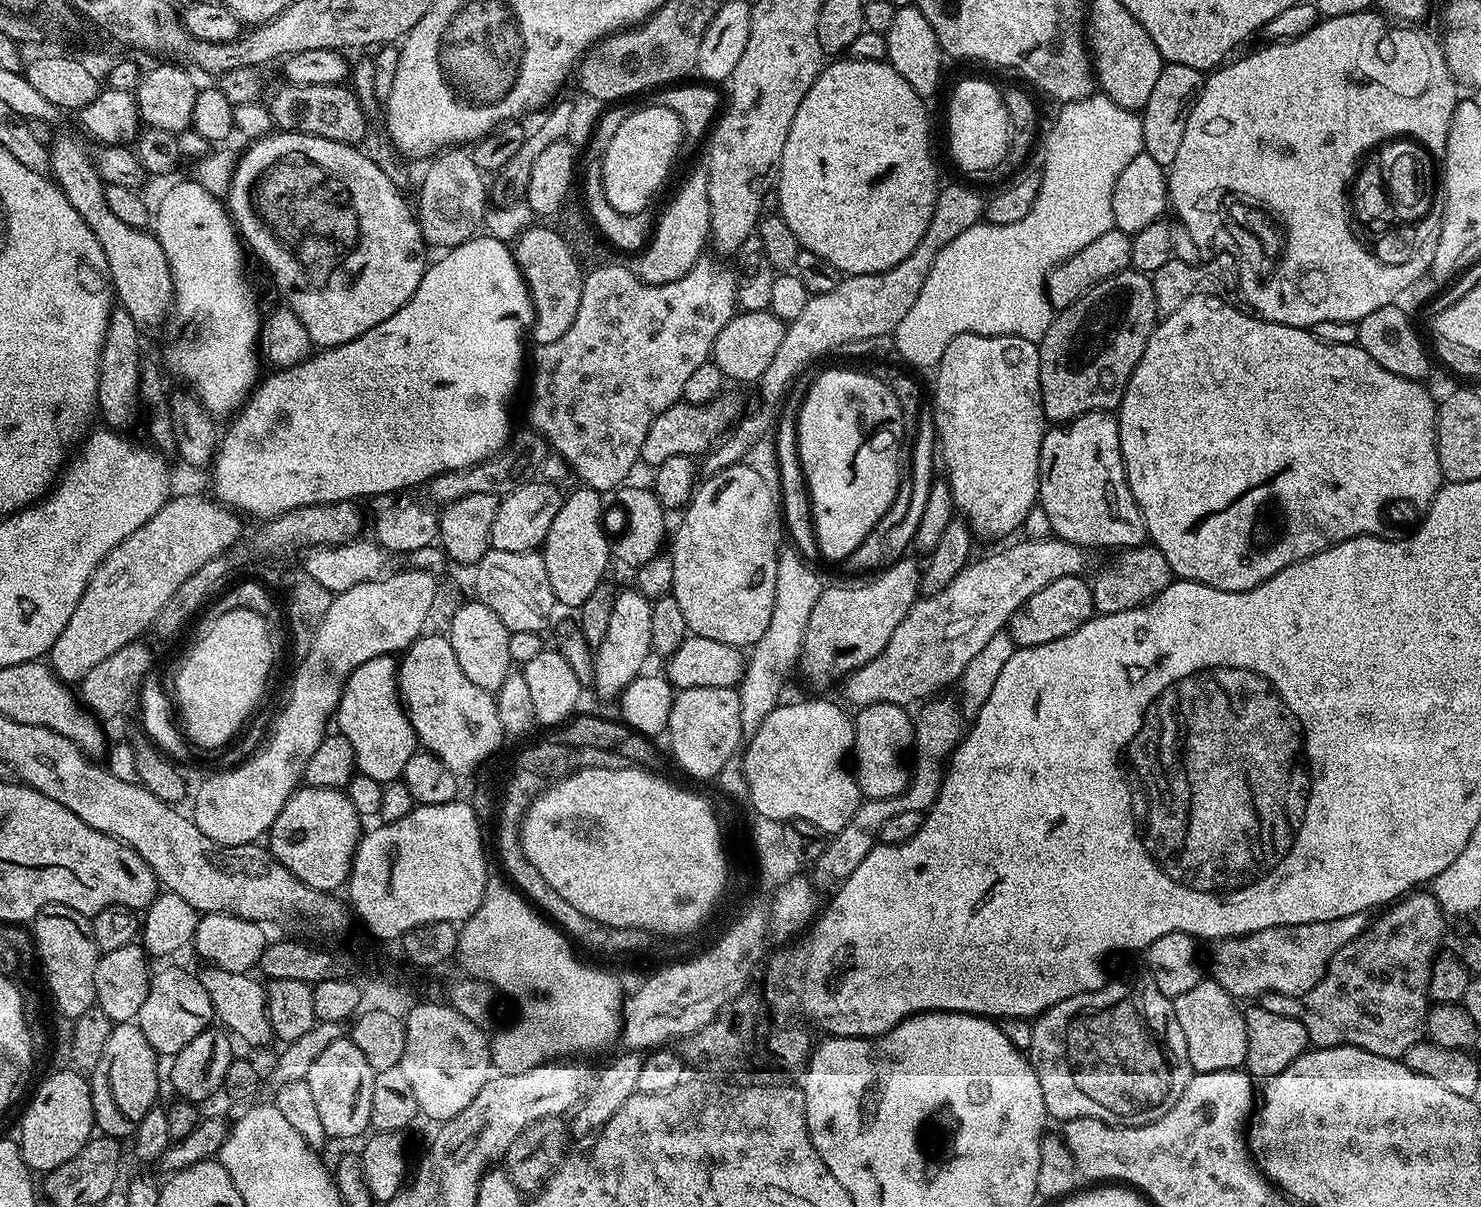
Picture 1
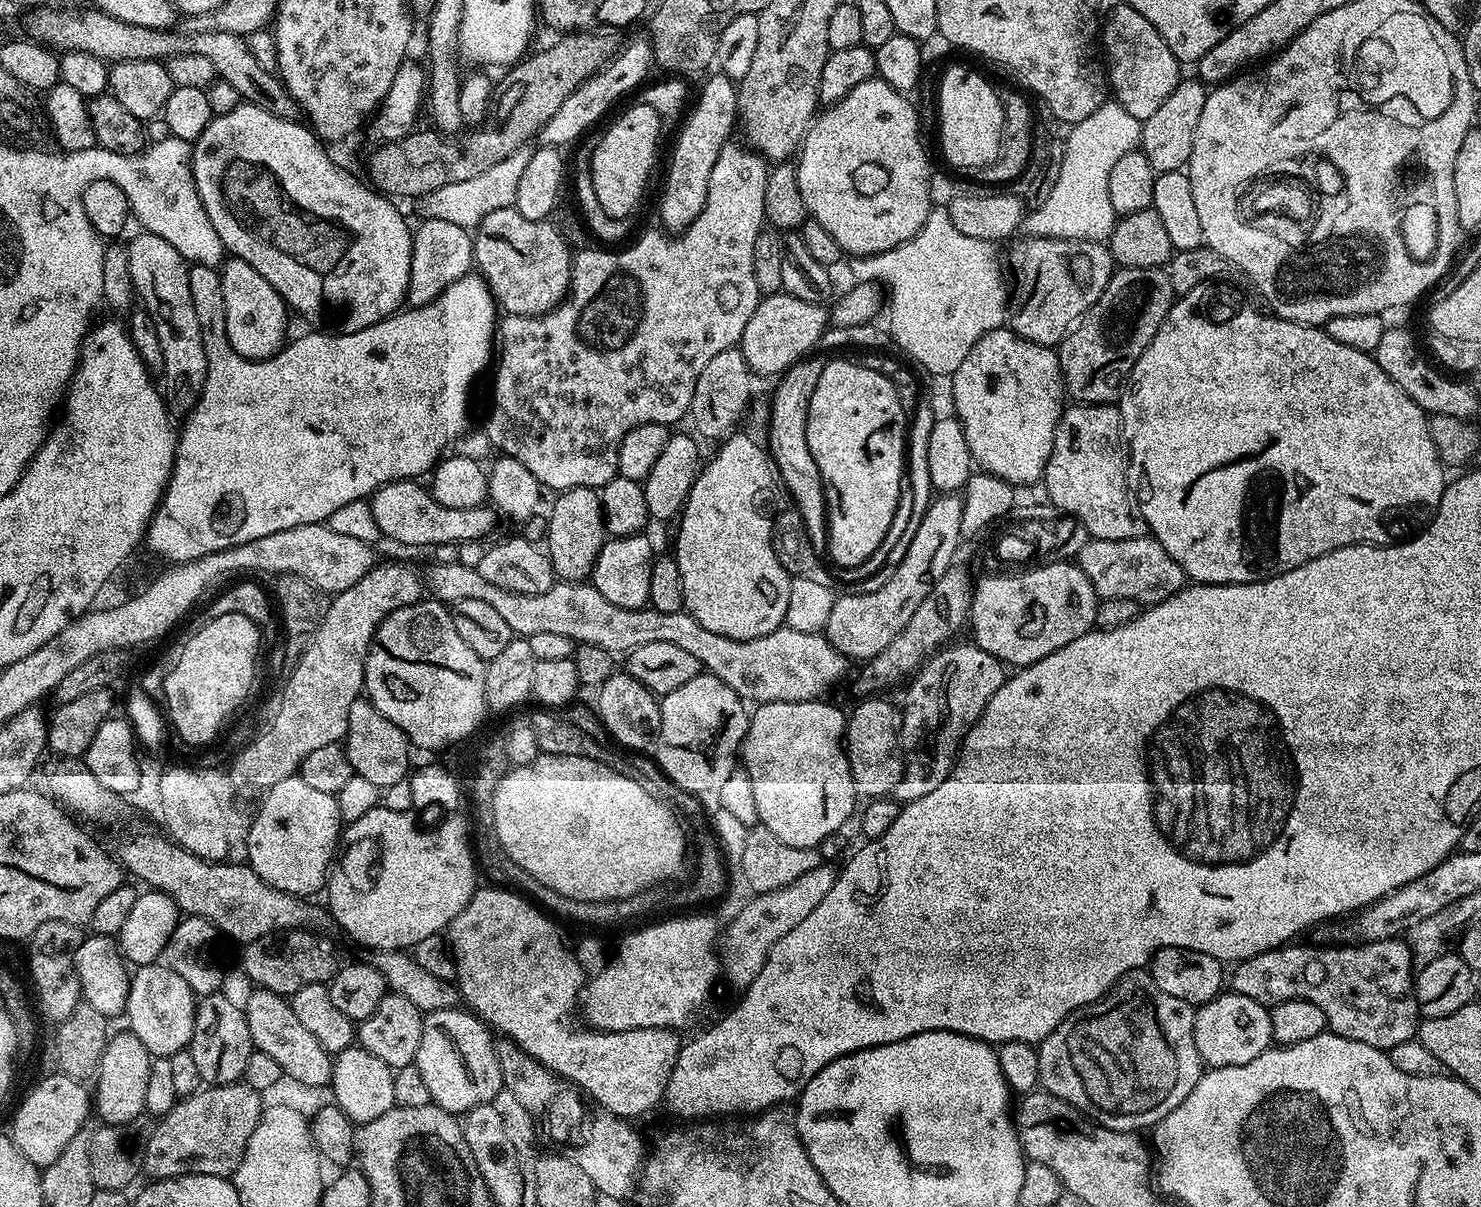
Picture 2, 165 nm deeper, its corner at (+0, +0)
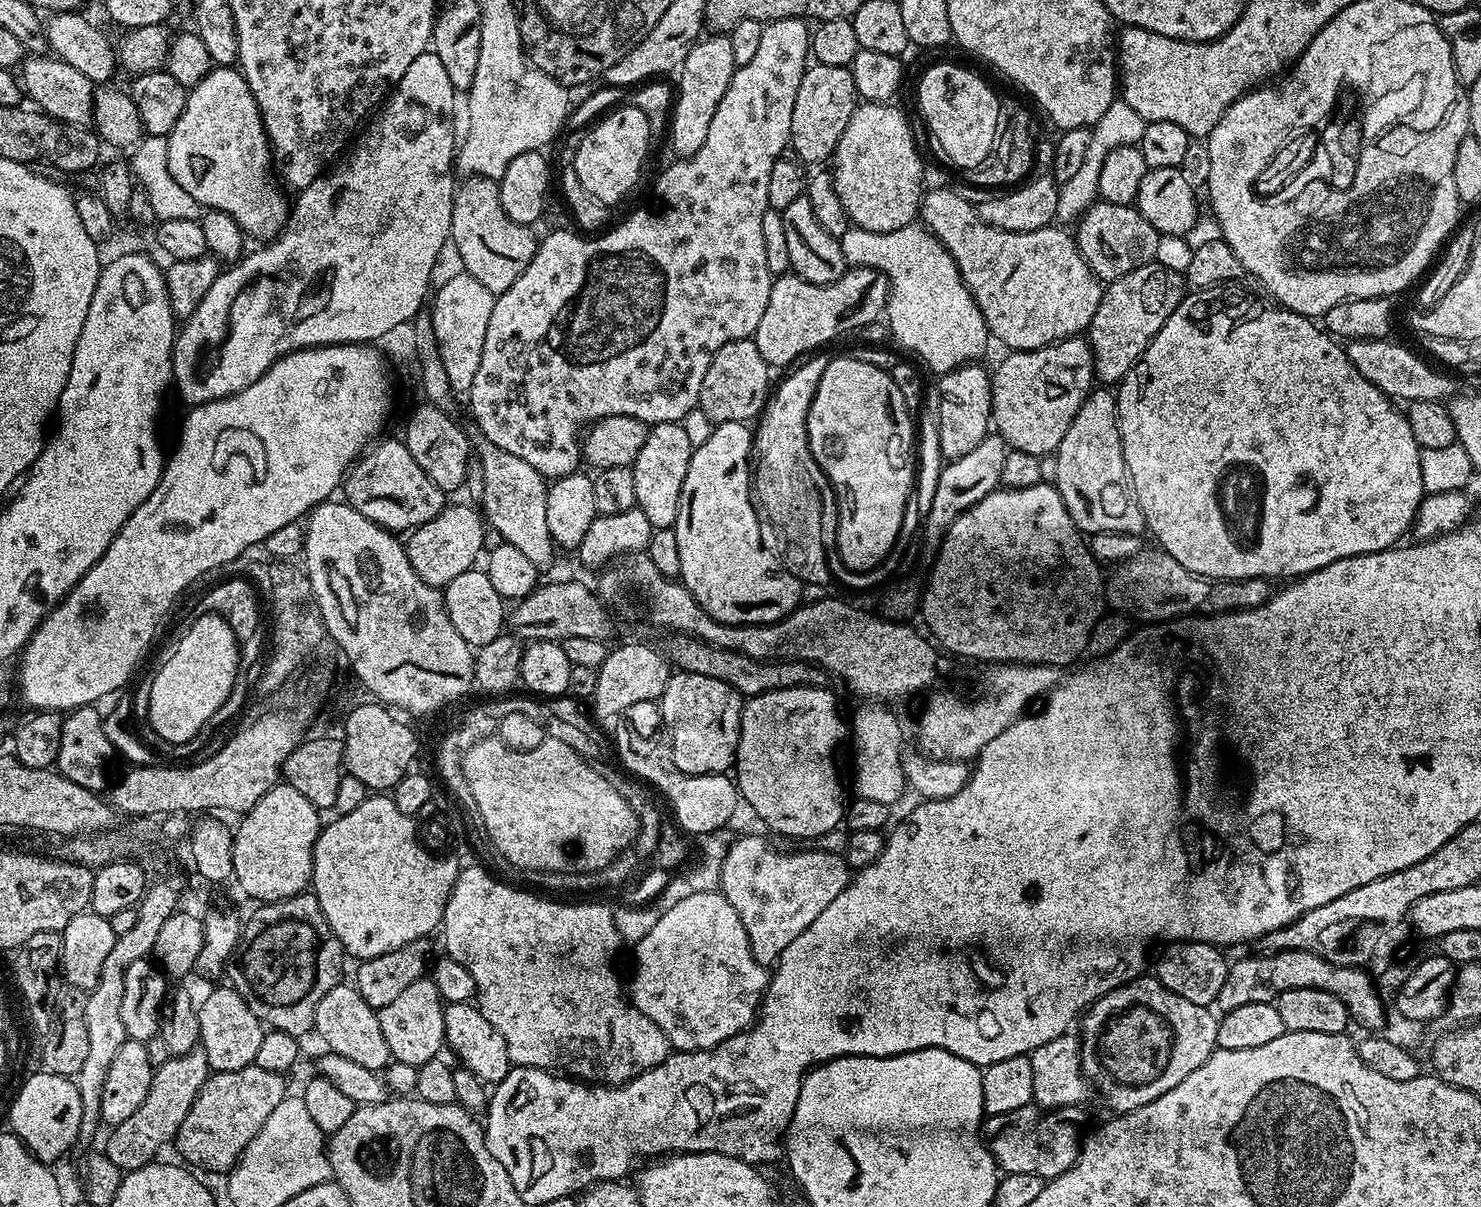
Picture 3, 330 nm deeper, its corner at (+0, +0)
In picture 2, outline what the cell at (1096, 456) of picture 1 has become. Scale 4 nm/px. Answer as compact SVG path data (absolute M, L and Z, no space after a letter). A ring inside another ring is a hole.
M1076 402L1065 407L1056 427L1050 458L1044 467L1042 479L1048 491L1049 501L1059 507L1061 513L1082 522L1082 526L1086 526L1089 537L1097 540L1138 538L1148 532L1148 524L1134 507L1134 500L1130 495L1130 481L1126 471L1126 444L1125 441L1124 444L1120 441L1120 428L1122 432L1122 413L1115 403Z

